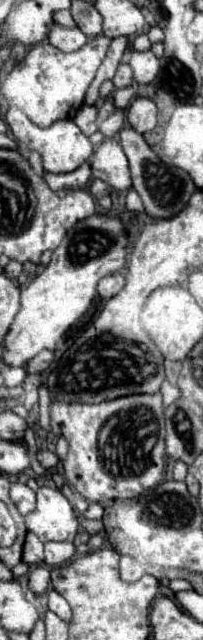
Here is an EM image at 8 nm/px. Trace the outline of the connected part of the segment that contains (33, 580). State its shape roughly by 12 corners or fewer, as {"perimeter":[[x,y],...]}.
{"perimeter":[[36,566],[30,572],[28,588],[44,596],[50,588],[48,566]]}

